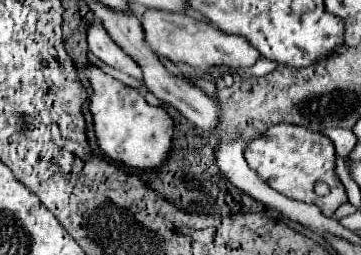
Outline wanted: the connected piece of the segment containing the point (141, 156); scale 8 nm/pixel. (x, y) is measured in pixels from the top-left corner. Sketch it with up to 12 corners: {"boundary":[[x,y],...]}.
{"boundary":[[85,68],[99,148],[159,168],[173,140],[161,106]]}

